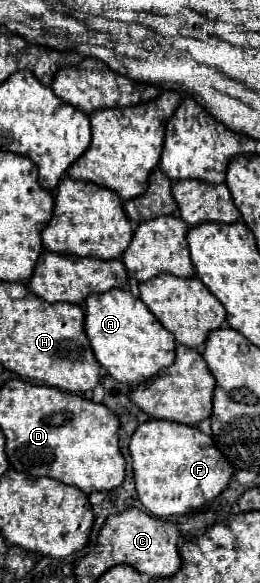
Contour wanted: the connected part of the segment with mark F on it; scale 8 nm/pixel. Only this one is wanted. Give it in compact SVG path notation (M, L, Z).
M149 420L137 426L129 446L135 470L135 488L139 500L151 514L169 518L197 512L227 490L233 466L215 446L209 444L207 448L201 448L201 444L207 444L209 440L211 438L207 438L199 428L169 420Z

